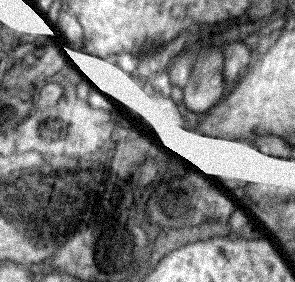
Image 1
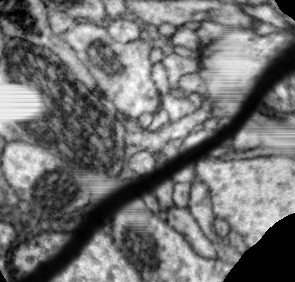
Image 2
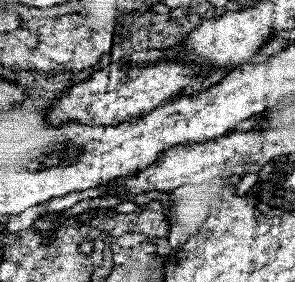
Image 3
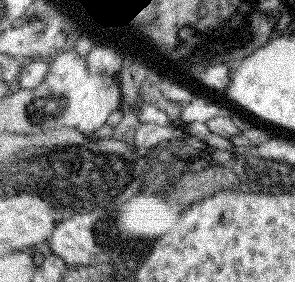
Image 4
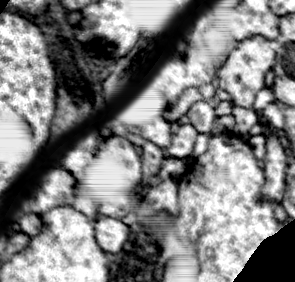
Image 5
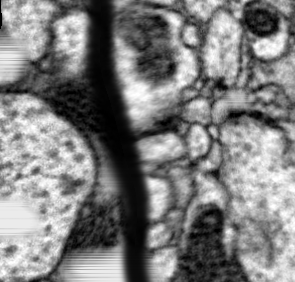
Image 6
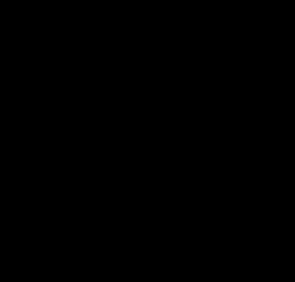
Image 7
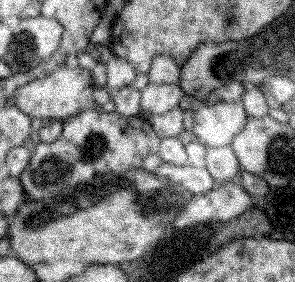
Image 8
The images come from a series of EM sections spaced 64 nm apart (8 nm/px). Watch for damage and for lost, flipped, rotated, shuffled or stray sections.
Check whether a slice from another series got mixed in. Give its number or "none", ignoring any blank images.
3

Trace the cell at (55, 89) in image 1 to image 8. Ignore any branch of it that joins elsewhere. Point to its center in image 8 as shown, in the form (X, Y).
(52, 131)

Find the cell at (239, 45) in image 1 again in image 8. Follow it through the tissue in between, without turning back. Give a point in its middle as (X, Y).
(284, 90)

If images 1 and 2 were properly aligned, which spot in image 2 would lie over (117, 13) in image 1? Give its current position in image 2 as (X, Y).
(259, 58)

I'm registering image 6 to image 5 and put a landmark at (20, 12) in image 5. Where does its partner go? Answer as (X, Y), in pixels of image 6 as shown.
(3, 89)

